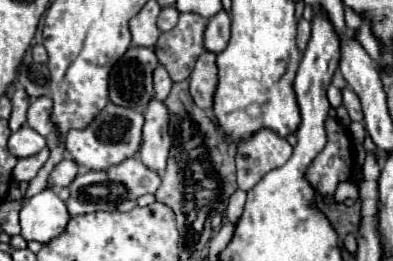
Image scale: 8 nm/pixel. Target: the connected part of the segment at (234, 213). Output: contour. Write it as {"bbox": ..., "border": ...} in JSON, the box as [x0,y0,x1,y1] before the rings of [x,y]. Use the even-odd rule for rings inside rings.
{"bbox":[227,191,245,223],"border":[[[235,191],[235,195],[231,195],[229,199],[229,205],[227,205],[227,219],[231,223],[237,223],[241,213],[243,213],[243,207],[245,207],[245,193],[243,191]]]}

